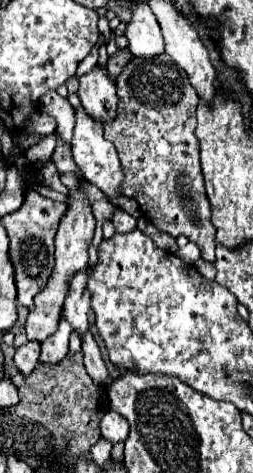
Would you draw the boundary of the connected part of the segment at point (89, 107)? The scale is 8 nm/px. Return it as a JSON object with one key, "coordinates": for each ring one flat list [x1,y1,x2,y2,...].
{"coordinates":[[96,66,92,72,80,78,78,98,82,102,84,112,92,120,98,120,102,124,114,120,118,96,116,96,116,86,110,82,108,72,104,68]]}

